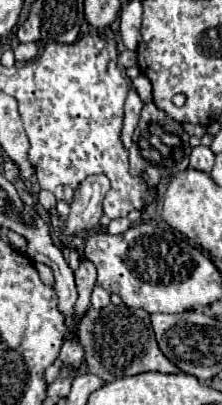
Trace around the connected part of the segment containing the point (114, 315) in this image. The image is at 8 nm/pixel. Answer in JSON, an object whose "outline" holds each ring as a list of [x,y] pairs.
{"outline":[[[109,304],[101,310],[91,308],[79,322],[77,330],[79,330],[79,340],[85,348],[85,362],[89,372],[99,376],[103,382],[115,382],[125,376],[135,376],[151,370],[165,374],[179,372],[179,368],[173,366],[159,350],[149,322],[149,314],[145,310],[133,310],[127,308],[125,304],[119,306]]]}

